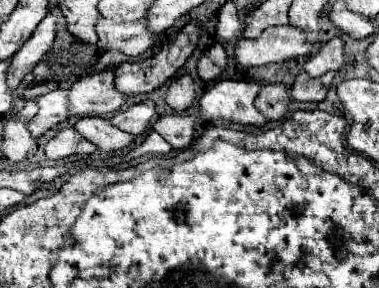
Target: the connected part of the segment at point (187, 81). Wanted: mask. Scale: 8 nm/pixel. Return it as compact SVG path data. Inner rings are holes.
M186 73L186 75L182 75L182 77L172 79L172 83L170 83L170 87L168 87L166 103L168 103L174 111L182 113L182 111L186 111L186 109L194 103L196 97L198 97L198 93L196 93L196 83L194 83L192 75Z

